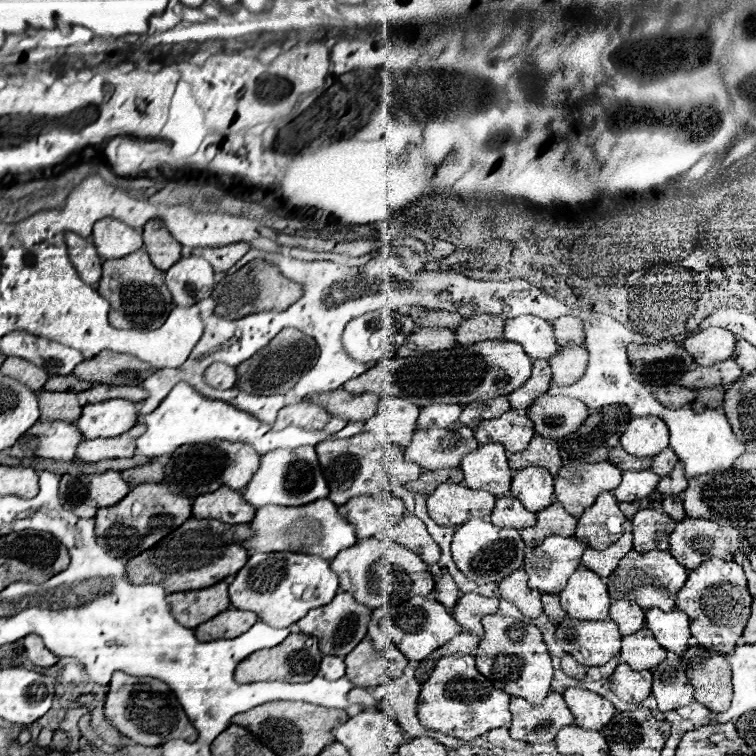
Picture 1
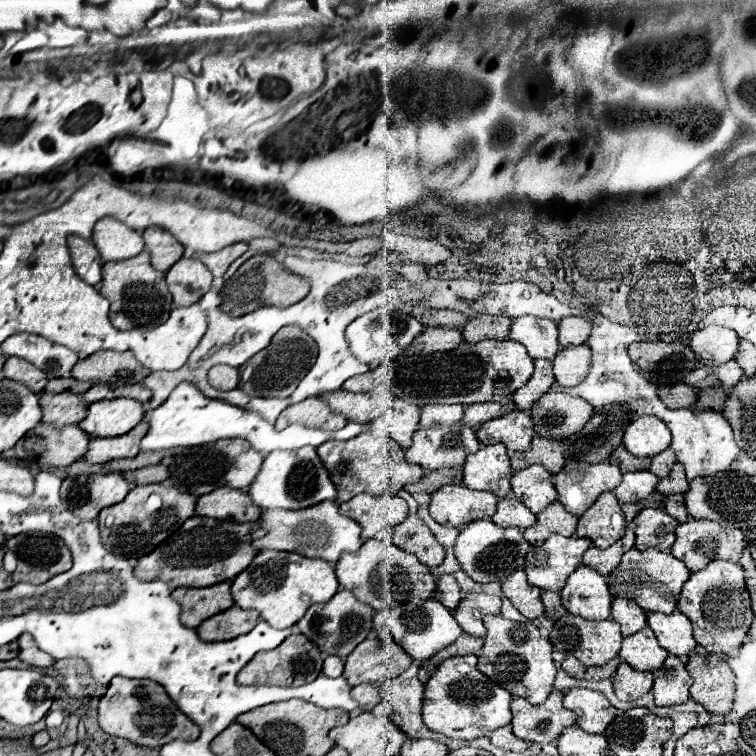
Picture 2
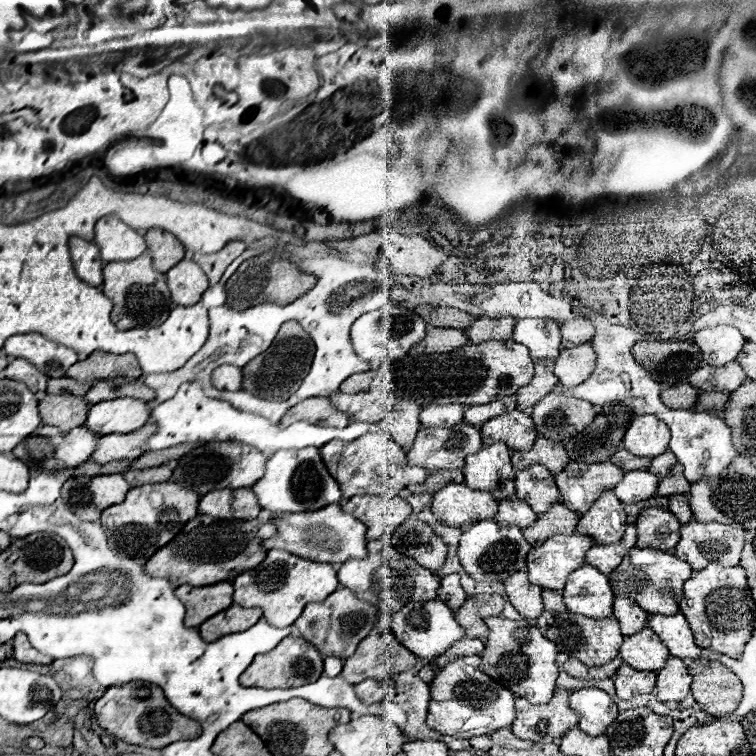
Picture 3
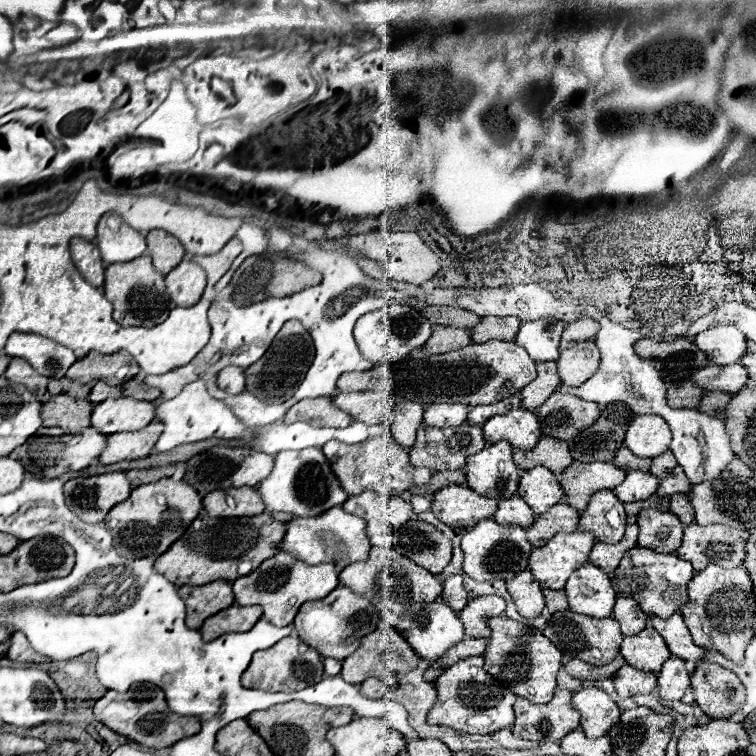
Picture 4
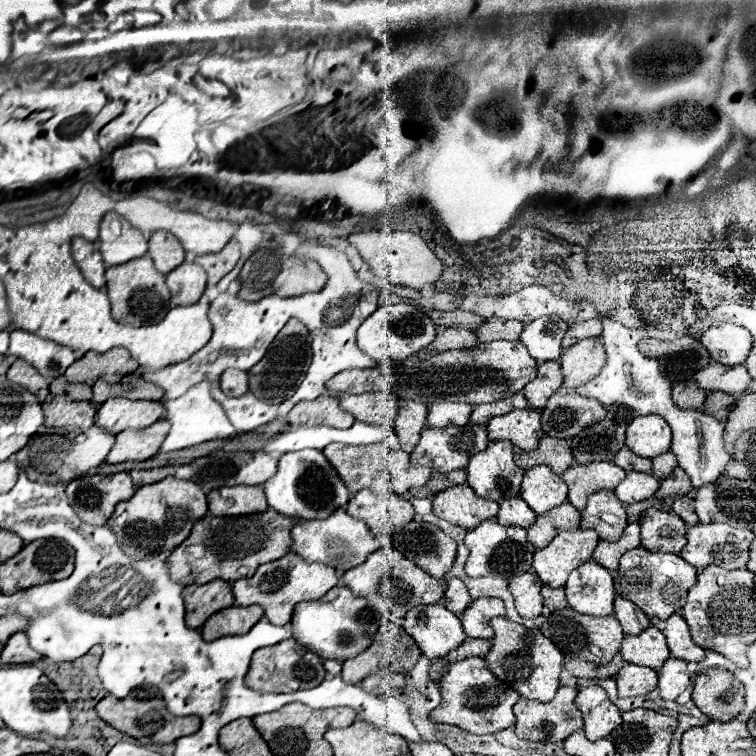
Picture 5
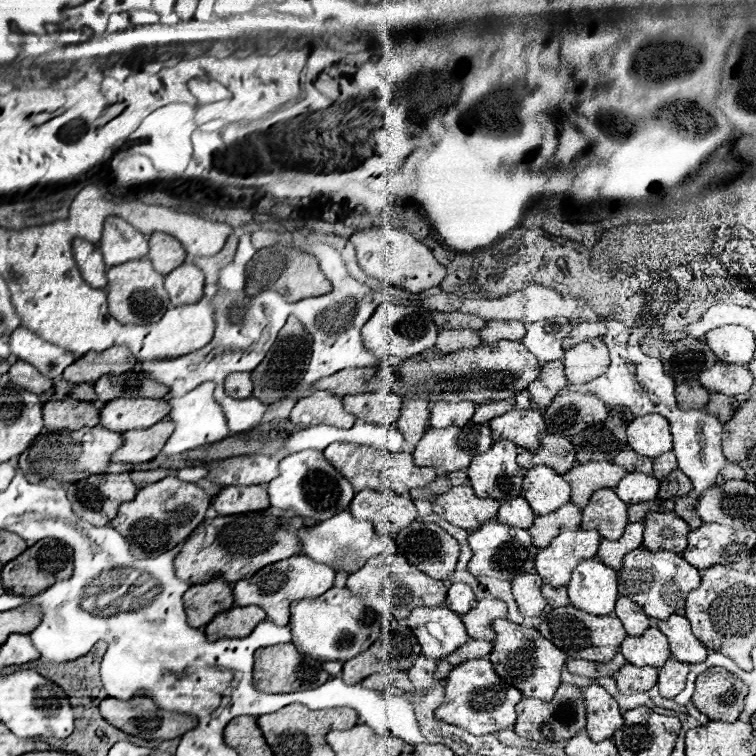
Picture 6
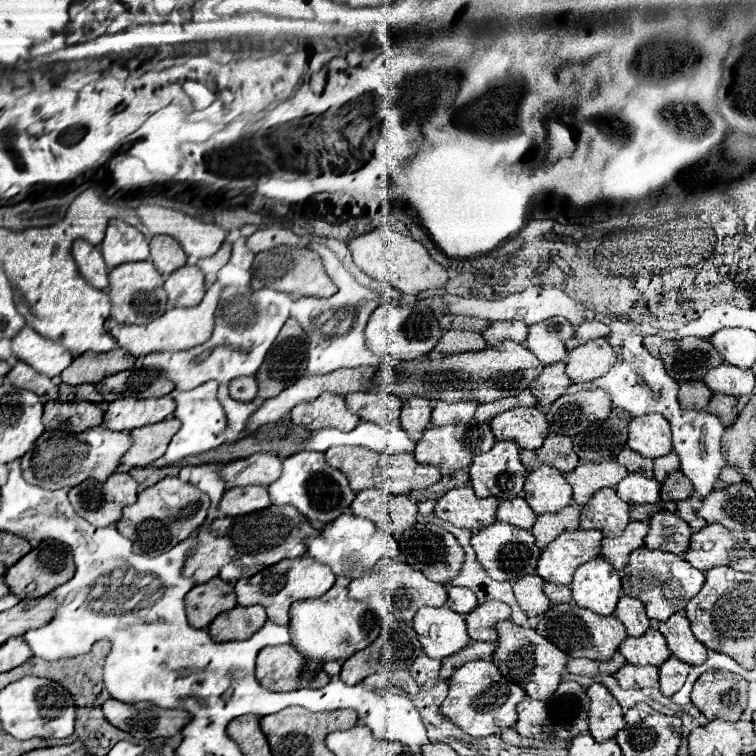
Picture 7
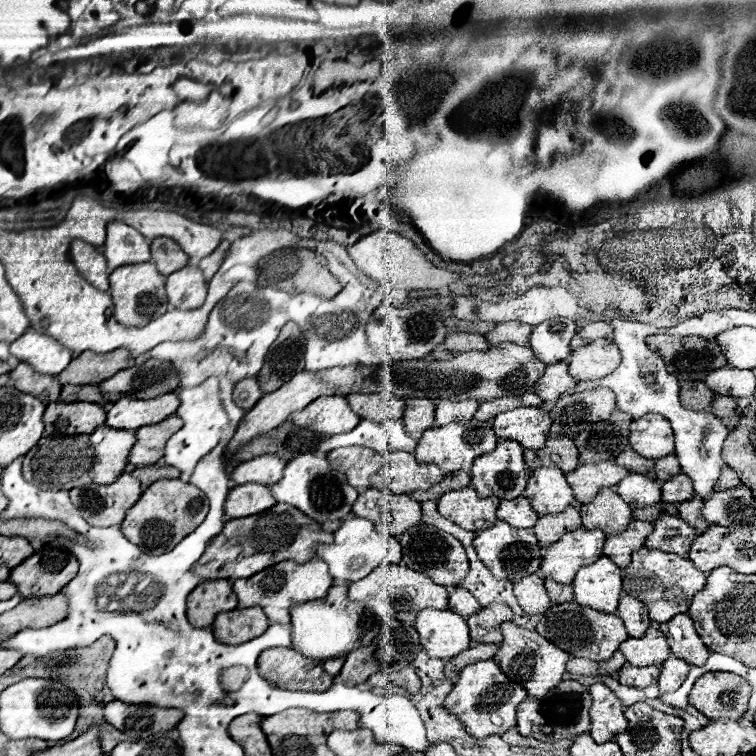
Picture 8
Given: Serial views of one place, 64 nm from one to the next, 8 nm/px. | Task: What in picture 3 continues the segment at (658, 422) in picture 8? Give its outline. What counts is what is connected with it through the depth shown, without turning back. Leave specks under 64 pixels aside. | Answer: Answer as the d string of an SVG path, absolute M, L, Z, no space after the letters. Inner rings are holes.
M638 416L624 434L624 446L634 456L654 458L668 450L670 430L656 416Z

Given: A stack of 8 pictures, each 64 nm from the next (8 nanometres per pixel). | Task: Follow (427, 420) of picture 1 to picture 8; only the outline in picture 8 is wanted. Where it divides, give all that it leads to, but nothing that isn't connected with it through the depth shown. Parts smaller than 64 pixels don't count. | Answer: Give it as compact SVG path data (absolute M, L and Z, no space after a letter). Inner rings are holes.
M438 400L436 402L436 424L444 426L456 422L466 424L468 420L474 418L480 402L478 400L462 400L462 402L452 402L452 400Z

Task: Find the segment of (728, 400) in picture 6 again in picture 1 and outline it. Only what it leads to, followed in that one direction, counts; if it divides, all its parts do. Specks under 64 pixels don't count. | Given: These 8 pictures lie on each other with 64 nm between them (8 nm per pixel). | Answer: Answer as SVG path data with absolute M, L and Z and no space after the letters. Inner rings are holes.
M710 386L710 388L700 388L696 400L692 402L692 410L700 412L700 410L712 410L712 408L720 408L724 402L724 388L722 386Z

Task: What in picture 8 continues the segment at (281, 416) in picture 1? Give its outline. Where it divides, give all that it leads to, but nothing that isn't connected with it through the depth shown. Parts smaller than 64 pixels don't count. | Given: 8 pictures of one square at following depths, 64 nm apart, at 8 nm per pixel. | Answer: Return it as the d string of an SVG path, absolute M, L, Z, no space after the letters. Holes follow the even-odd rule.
M320 396L304 410L292 414L292 422L320 434L342 434L350 432L360 422L360 416L350 410L346 398Z

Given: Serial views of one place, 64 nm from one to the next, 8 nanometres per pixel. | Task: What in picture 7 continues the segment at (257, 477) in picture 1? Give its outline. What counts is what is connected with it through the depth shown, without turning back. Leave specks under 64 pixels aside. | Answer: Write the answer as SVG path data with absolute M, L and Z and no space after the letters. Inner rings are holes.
M298 452L292 458L286 458L282 464L282 476L268 486L268 492L276 506L296 506L296 510L308 520L318 522L336 520L356 498L356 492L348 486L348 478L340 470L328 466L322 452Z

